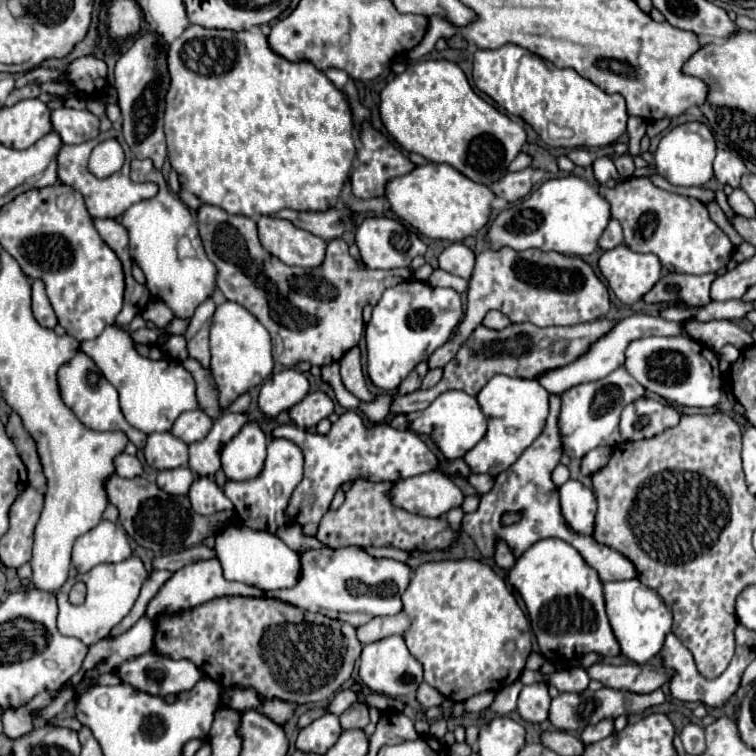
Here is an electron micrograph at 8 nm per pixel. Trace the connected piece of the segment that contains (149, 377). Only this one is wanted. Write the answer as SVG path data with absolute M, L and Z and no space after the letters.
M117 324L107 326L95 340L81 342L81 352L85 352L97 364L97 368L101 368L103 376L117 388L125 420L145 434L169 432L181 412L197 408L195 380L191 372L187 372L185 366L173 358L151 360L141 356L131 334L117 328Z

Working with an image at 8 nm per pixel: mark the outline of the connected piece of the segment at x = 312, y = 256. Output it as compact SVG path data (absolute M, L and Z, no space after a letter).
M259 216L257 228L263 248L289 266L313 268L319 266L325 256L327 242L319 236L313 236L311 232L289 224L289 220Z

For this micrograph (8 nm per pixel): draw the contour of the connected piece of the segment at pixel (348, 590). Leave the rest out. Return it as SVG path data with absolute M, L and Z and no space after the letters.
M359 546L347 548L319 548L301 552L301 574L293 588L267 592L267 598L275 598L309 612L319 612L329 618L363 626L375 616L393 616L401 612L401 596L409 586L411 568L405 562L393 558L373 558Z

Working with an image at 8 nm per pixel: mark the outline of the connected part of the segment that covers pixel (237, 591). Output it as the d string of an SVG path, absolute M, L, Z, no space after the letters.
M209 558L209 560L201 560L195 564L189 564L177 572L173 572L173 576L161 586L161 590L151 598L151 602L147 604L145 616L149 616L149 620L157 620L157 616L161 616L161 612L185 612L189 608L195 608L197 604L209 602L213 598L219 596L263 596L263 592L259 588L241 584L241 582L231 582L225 580L221 574L221 564L217 558Z

